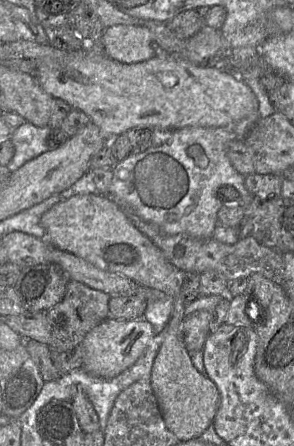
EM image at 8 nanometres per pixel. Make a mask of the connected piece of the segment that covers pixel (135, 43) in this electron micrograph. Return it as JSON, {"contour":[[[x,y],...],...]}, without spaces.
{"contour":[[[115,25],[104,29],[99,39],[104,52],[121,63],[137,63],[158,53],[151,32],[137,25]]]}

